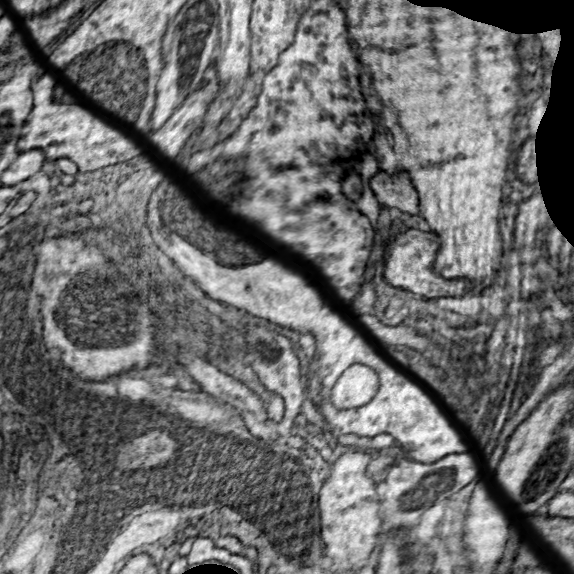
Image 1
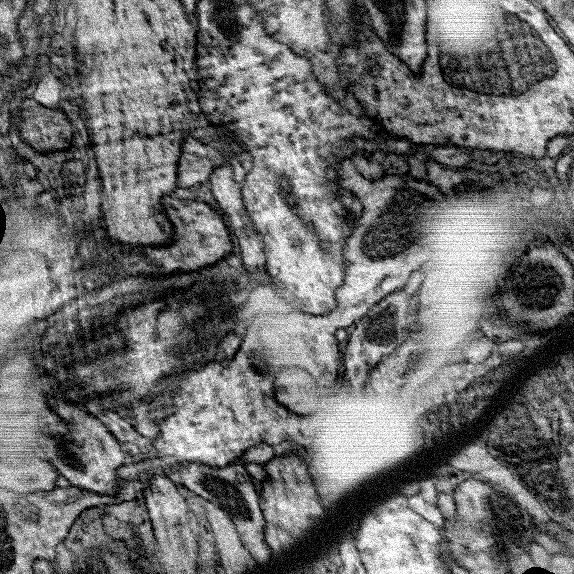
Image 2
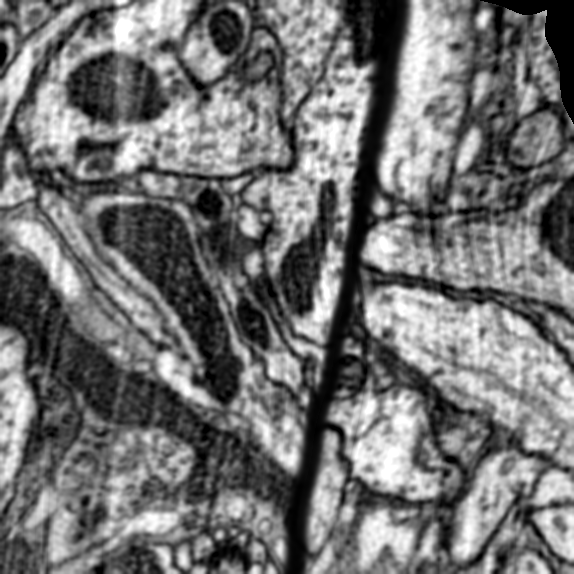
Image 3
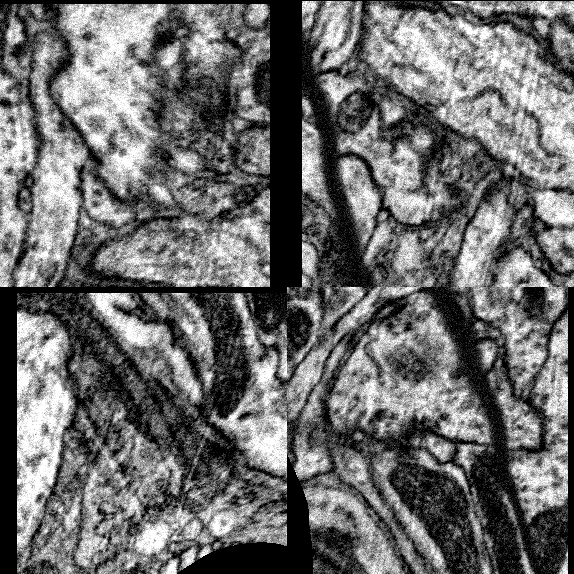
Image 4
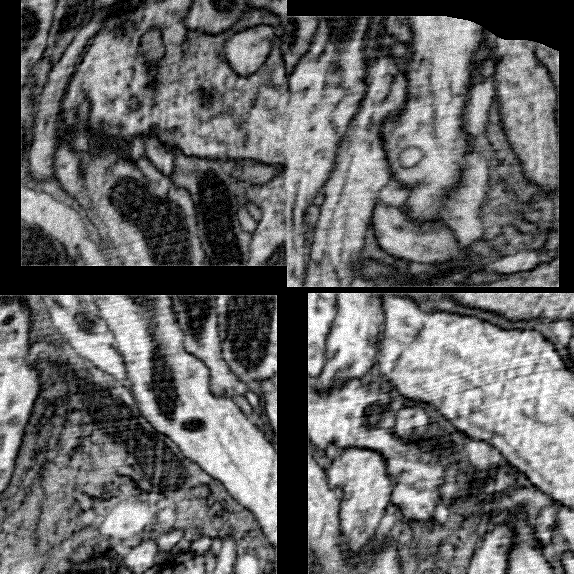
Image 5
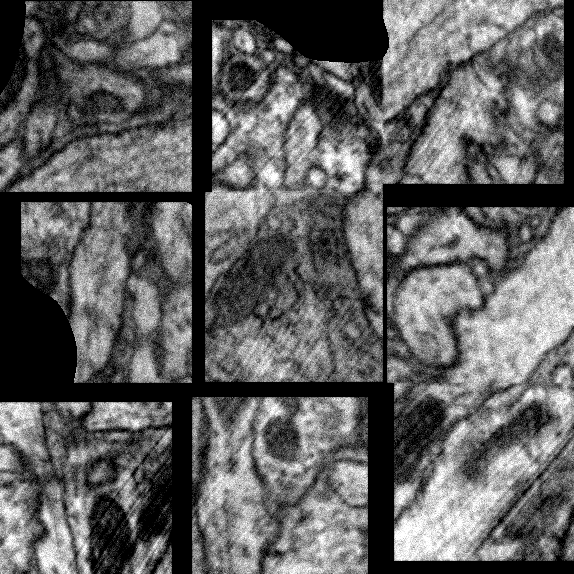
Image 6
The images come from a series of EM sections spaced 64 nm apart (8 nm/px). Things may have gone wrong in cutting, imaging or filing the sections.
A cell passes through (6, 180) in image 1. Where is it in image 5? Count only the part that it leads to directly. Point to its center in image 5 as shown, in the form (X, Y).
(46, 128)

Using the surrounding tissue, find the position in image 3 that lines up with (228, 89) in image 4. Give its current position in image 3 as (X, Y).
(533, 63)

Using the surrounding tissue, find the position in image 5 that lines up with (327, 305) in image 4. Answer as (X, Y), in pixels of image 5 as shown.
(57, 8)

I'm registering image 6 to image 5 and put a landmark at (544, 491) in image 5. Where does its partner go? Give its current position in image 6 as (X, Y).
(424, 96)

